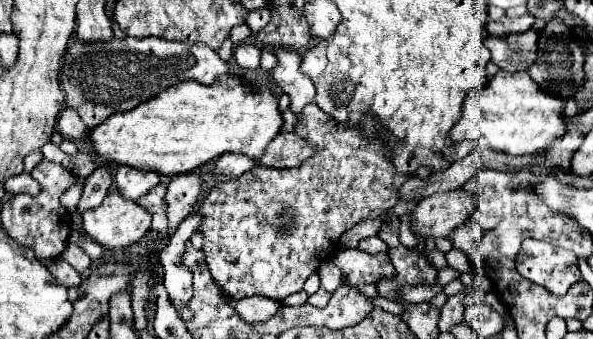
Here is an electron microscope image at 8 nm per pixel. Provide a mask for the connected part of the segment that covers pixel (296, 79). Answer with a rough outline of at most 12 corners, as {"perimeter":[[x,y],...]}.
{"perimeter":[[272,49],[278,65],[274,81],[290,97],[292,113],[300,115],[314,100],[315,87],[300,71],[300,55]]}

